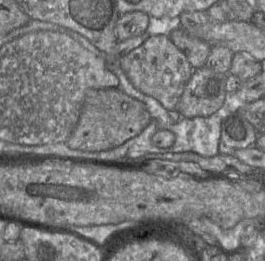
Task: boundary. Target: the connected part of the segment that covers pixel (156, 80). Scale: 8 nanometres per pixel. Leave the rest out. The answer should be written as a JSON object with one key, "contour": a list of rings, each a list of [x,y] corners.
{"contour":[[[169,35],[149,36],[140,46],[120,57],[120,67],[135,88],[155,98],[168,111],[176,109],[194,71],[186,55],[172,42]]]}

